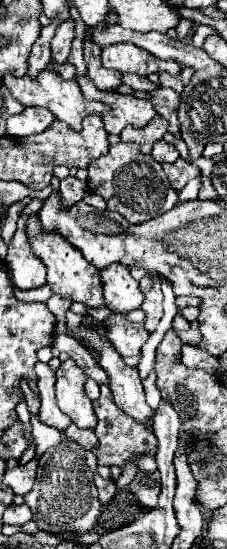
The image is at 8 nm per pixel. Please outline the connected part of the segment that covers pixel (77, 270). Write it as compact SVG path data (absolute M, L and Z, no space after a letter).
M28 218L28 242L32 246L32 252L46 264L48 268L48 284L56 296L68 298L72 302L82 302L86 308L102 308L104 306L104 294L100 284L100 270L92 266L74 246L70 246L62 236L58 234L42 234L38 218Z

